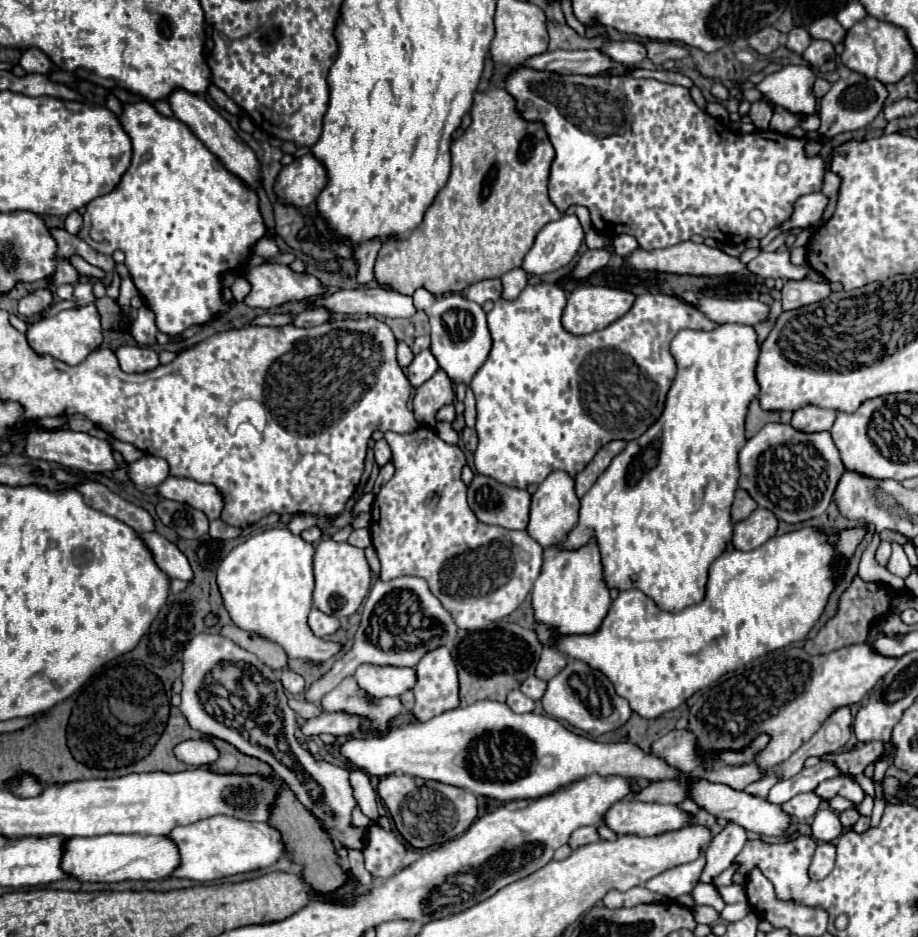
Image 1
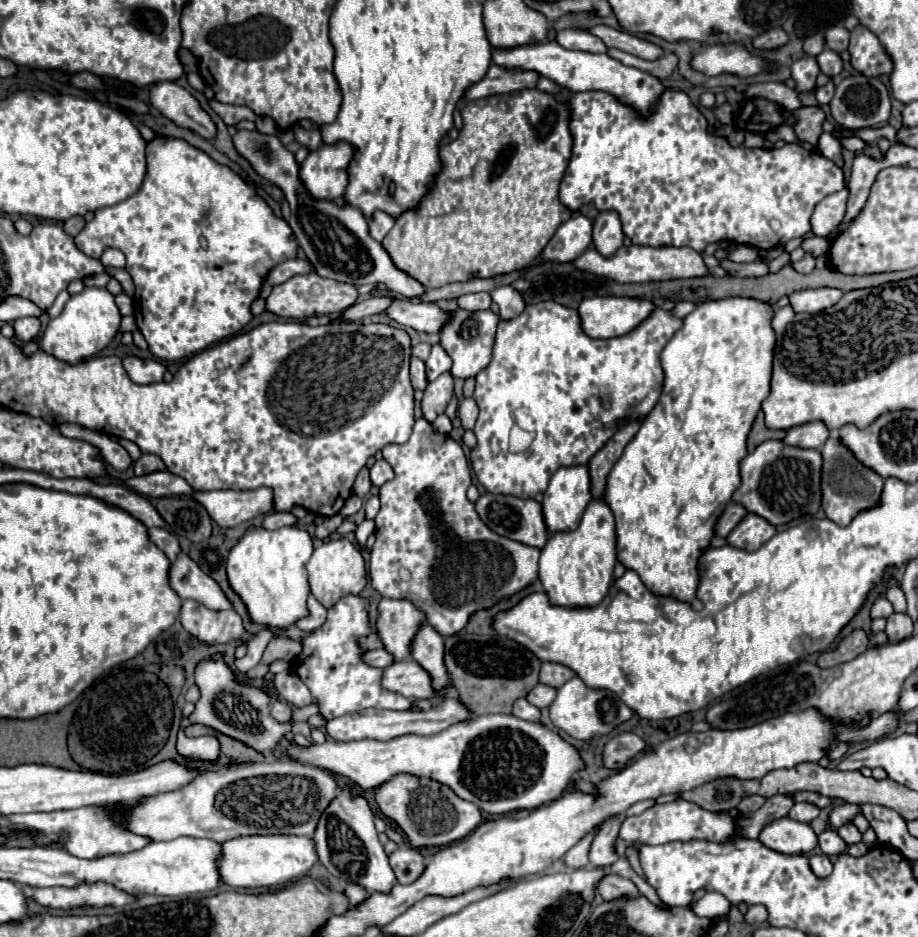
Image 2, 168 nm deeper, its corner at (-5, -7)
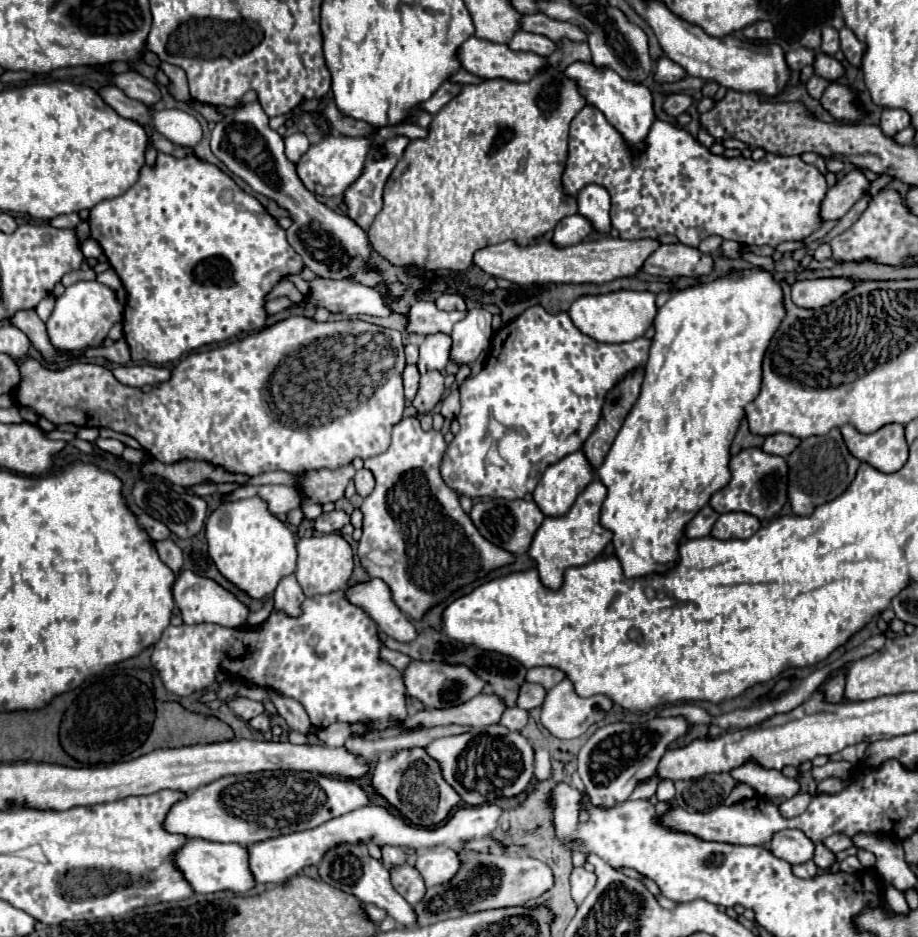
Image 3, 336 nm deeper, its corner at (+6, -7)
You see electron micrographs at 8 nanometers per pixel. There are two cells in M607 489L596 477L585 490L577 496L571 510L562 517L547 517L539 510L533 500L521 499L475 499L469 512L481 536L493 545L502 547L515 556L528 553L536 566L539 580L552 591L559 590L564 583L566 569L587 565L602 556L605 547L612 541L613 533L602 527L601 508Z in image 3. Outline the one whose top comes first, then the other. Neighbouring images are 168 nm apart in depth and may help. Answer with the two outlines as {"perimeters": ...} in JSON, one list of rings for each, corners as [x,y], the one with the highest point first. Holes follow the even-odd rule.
{"perimeters":[[[[596,477],[577,496],[575,504],[566,515],[547,517],[533,536],[528,554],[537,568],[539,580],[547,589],[559,590],[563,586],[566,569],[595,561],[602,556],[603,550],[612,541],[613,533],[602,527],[600,522],[601,508],[606,495],[605,485]]],[[[480,498],[475,499],[474,505],[469,512],[475,527],[477,527],[481,536],[485,537],[487,541],[491,541],[493,545],[502,547],[515,556],[528,553],[529,546],[533,542],[533,536],[543,521],[545,515],[539,510],[533,500],[521,499],[493,499],[493,498]]]]}

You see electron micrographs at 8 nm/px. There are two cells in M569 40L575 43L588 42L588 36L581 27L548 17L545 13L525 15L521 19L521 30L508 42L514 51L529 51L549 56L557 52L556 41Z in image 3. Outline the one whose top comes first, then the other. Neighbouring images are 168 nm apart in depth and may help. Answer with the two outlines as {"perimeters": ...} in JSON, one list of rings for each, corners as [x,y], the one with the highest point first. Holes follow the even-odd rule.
{"perimeters":[[[[534,13],[534,15],[525,15],[521,19],[521,30],[531,33],[538,33],[549,37],[553,42],[559,40],[569,40],[575,43],[588,42],[588,36],[581,27],[548,17],[545,13]]],[[[522,30],[517,31],[508,44],[514,51],[529,51],[544,56],[557,52],[556,42],[553,42],[549,37]]]]}

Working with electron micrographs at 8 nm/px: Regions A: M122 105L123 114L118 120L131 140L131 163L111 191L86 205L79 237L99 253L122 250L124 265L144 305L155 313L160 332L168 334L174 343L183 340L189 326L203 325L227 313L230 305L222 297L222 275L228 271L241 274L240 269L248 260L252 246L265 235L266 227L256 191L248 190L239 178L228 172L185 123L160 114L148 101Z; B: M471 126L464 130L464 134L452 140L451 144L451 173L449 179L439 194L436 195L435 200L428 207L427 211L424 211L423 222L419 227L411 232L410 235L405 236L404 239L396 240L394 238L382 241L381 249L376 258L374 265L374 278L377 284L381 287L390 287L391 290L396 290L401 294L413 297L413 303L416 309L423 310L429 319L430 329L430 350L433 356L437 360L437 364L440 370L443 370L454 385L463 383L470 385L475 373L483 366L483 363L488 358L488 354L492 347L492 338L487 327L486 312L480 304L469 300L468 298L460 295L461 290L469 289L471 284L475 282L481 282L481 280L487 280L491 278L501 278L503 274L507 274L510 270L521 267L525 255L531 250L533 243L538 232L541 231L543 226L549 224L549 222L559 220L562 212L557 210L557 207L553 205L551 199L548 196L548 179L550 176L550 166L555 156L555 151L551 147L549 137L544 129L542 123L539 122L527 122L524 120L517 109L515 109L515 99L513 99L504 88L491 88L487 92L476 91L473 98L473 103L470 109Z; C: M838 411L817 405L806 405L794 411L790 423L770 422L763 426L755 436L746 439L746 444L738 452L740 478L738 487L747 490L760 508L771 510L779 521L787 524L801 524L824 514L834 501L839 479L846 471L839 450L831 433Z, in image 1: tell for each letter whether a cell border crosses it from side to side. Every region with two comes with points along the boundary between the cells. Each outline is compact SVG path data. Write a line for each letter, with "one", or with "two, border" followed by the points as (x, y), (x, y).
A: one
B: two, border (458, 293), (436, 295), (424, 287), (420, 287), (413, 296)
C: two, border (790, 422), (796, 429), (807, 432), (828, 431)

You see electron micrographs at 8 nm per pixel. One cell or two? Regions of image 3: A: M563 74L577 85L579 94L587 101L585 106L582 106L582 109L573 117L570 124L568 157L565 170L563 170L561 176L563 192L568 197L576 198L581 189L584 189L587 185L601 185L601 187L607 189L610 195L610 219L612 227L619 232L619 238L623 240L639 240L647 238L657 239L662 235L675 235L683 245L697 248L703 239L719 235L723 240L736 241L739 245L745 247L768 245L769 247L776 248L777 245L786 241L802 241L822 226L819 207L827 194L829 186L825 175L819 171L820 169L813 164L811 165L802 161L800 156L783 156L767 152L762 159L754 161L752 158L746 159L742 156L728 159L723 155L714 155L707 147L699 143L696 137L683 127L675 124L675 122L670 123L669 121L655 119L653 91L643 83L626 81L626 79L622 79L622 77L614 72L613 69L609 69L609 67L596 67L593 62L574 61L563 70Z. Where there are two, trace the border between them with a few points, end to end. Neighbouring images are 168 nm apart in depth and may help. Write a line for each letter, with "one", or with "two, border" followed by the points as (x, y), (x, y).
A: two, border (587, 103), (592, 104), (626, 140), (639, 149), (643, 147), (650, 125), (656, 120)

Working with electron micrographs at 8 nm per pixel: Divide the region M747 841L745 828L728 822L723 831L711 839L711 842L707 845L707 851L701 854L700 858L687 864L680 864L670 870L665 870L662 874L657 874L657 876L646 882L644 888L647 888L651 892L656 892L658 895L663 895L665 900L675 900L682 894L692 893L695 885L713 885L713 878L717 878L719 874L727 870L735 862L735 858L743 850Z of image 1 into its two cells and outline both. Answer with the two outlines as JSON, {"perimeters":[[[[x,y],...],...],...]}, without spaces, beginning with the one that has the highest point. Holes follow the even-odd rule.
{"perimeters":[[[[728,822],[723,831],[716,834],[707,845],[706,866],[700,875],[698,884],[712,884],[713,878],[727,870],[743,850],[748,838],[745,828]]],[[[701,854],[700,858],[693,862],[680,864],[675,868],[665,870],[662,874],[657,874],[646,882],[644,888],[663,895],[665,900],[675,900],[682,894],[692,893],[695,885],[698,885],[704,866],[706,866],[706,857]]]]}

